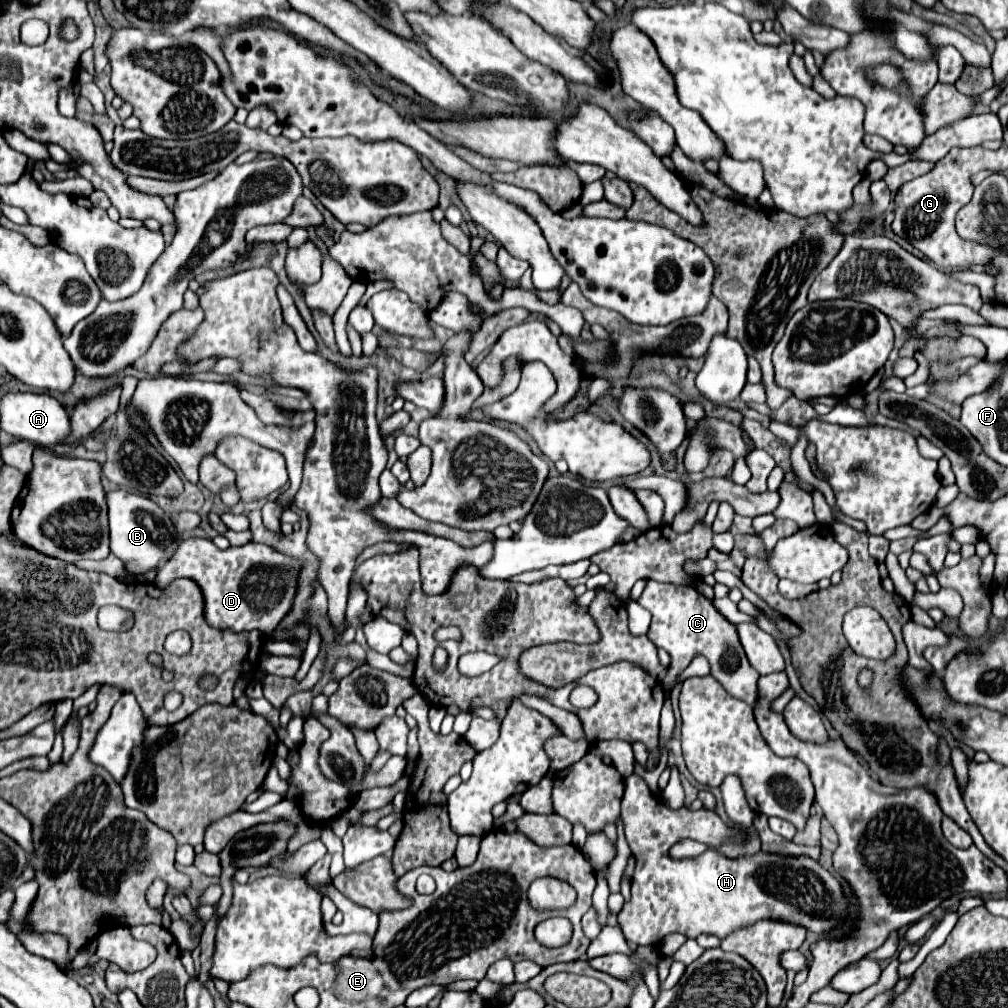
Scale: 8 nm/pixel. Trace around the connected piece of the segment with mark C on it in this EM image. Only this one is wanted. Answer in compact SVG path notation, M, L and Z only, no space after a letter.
M648 582L638 602L652 614L652 624L648 638L654 642L656 648L664 648L672 656L670 670L662 680L664 686L670 686L674 678L692 662L692 658L700 652L708 658L712 676L736 698L754 706L758 700L756 684L760 674L750 666L742 644L738 640L736 628L714 608L712 600L702 596L698 590L690 586L674 586L662 582Z

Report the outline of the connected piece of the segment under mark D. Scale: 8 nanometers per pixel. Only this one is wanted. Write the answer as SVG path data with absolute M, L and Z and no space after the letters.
M186 538L178 546L174 558L158 570L154 584L164 589L176 578L190 578L198 582L198 588L202 590L206 606L204 614L210 626L234 632L260 630L260 634L268 638L274 630L272 620L282 620L292 608L300 568L300 560L274 550L268 544L250 542L238 548L230 546L228 550L220 550L210 540Z

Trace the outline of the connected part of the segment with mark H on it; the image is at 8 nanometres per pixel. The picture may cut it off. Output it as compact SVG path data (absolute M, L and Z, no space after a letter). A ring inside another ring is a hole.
M636 774L626 780L622 820L626 840L636 858L636 868L630 882L630 900L624 902L618 924L626 942L634 946L656 946L672 932L686 934L688 938L696 938L704 932L724 938L740 926L750 926L766 918L800 924L818 936L826 936L848 906L840 880L808 856L786 858L766 852L738 860L722 856L716 848L734 836L734 830L730 830L716 812L670 810L662 800L650 794L646 782ZM686 838L704 842L710 848L694 858L674 860L670 848Z

